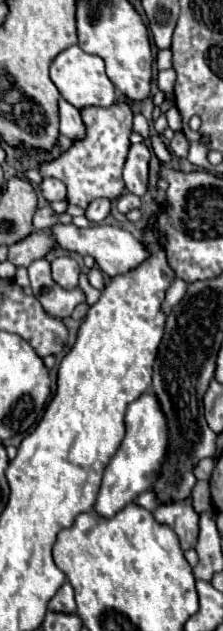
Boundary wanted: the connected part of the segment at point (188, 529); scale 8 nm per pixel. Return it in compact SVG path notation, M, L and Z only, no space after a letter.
M180 499L170 503L160 503L154 511L154 517L158 523L170 525L178 539L182 549L194 549L198 541L198 513L192 507L192 499Z

